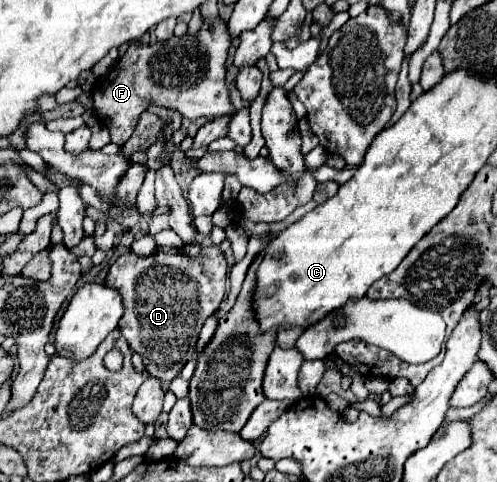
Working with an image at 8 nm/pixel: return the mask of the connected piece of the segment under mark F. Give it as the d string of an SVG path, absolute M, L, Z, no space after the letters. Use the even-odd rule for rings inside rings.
M221 19L213 25L203 23L197 35L187 35L183 39L171 37L169 41L155 45L131 43L119 63L107 75L99 77L91 89L95 113L109 129L111 141L123 147L123 143L131 137L139 115L149 107L149 103L177 109L189 119L197 119L201 115L211 119L235 115L237 109L231 103L229 89L225 85L227 49L229 33L225 29L225 21Z

